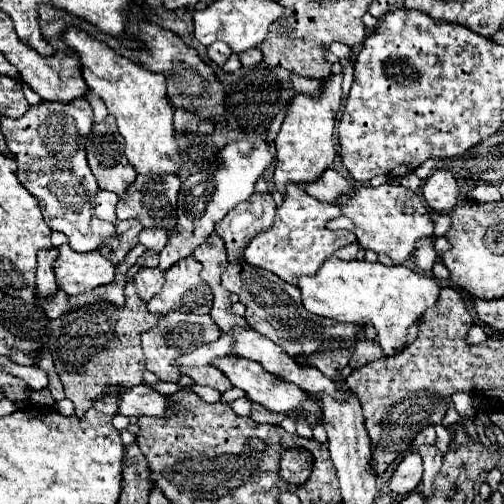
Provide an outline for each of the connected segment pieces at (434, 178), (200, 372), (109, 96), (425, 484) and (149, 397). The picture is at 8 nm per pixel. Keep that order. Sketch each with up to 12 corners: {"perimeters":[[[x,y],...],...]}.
{"perimeters":[[[437,169],[423,185],[433,211],[451,211],[457,183],[451,171]],[[213,365],[181,367],[197,385],[221,393],[231,389],[231,381]],[[79,27],[61,39],[135,171],[177,173],[167,81]],[[435,443],[417,447],[421,455],[423,495],[439,473],[443,453]],[[145,383],[123,389],[119,415],[167,415],[167,397]]]}

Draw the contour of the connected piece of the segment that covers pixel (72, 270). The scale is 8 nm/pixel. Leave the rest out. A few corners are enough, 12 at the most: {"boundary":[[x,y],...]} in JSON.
{"boundary":[[61,245],[59,289],[77,295],[111,283],[115,267],[99,251]]}

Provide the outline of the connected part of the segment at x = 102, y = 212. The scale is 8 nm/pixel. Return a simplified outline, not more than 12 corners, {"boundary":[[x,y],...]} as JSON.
{"boundary":[[99,189],[95,195],[95,215],[115,223],[117,195]]}

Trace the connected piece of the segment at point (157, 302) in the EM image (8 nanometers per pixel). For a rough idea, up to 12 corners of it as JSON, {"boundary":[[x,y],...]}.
{"boundary":[[195,257],[165,271],[165,285],[147,301],[157,316],[209,313],[213,293]]}

